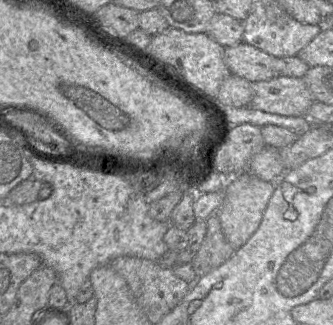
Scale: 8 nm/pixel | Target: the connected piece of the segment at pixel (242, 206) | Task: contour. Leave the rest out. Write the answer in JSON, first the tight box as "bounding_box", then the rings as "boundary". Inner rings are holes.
{"bounding_box":[220,171,275,251],"boundary":[[[245,171],[232,176],[224,189],[224,201],[220,207],[220,223],[225,238],[236,251],[242,247],[258,229],[275,182],[267,182]]]}

